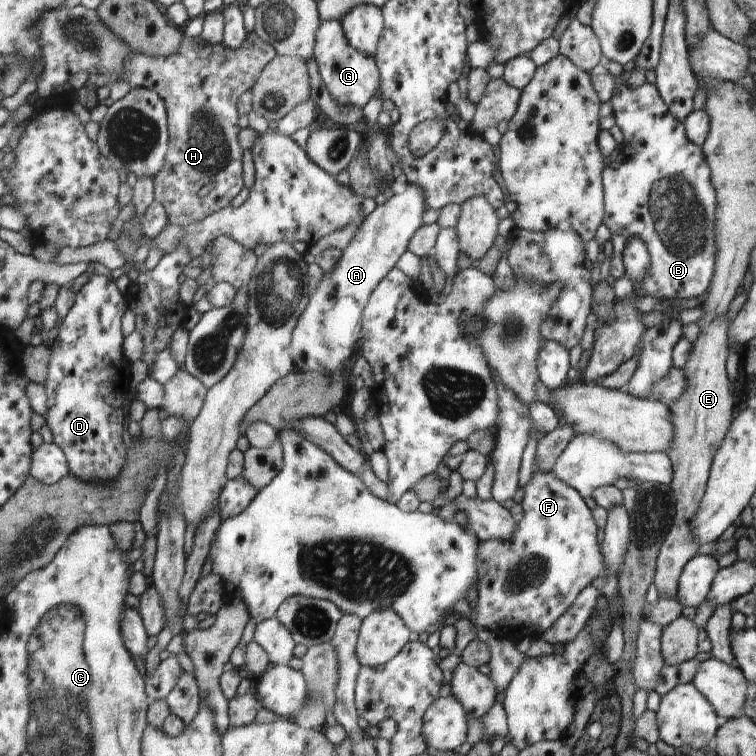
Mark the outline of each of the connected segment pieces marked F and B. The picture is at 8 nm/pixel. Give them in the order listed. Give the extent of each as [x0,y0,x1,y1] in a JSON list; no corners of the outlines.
[[470,471,602,639],[604,80,717,300]]

